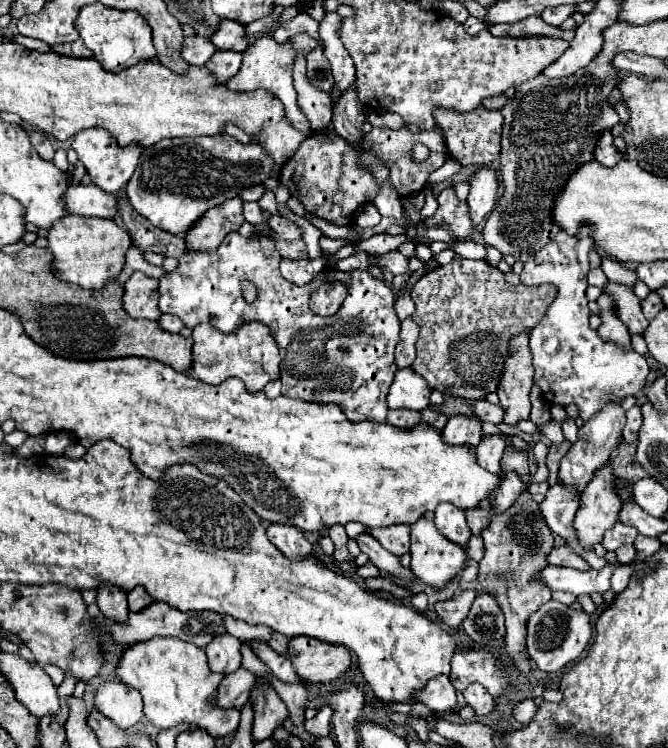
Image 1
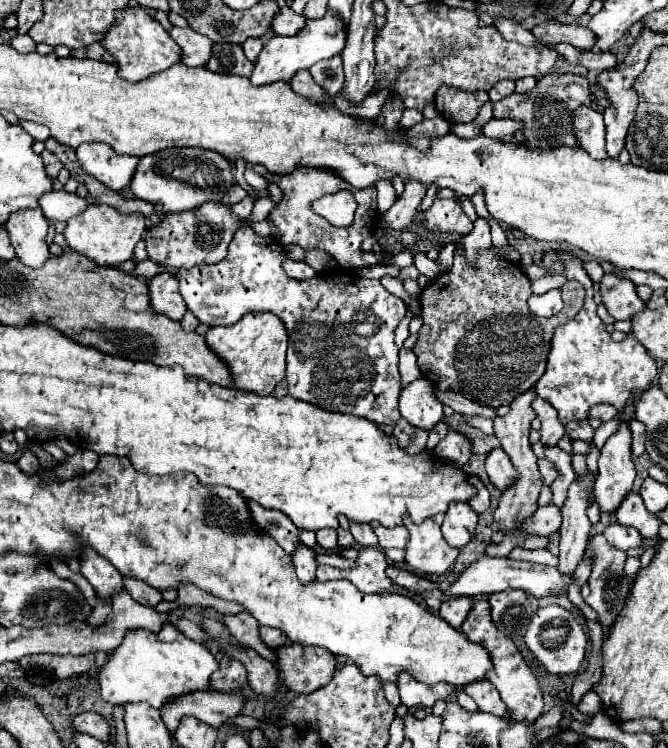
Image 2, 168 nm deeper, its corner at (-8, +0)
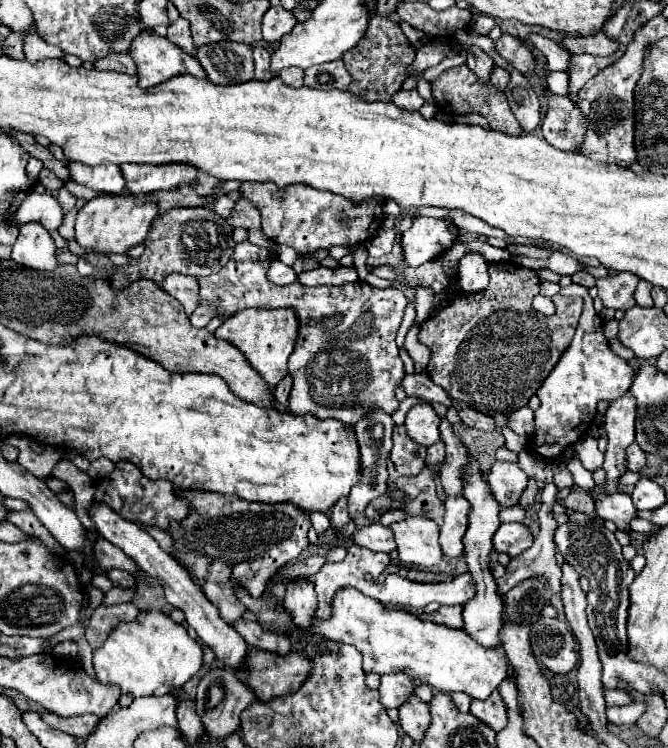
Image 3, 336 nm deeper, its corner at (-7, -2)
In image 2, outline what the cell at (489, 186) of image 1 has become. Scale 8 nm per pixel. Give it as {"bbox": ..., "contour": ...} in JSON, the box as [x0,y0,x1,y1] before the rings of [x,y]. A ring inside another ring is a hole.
{"bbox":[460,218,492,264],"contour":[[[476,218],[474,222],[474,230],[470,234],[466,234],[460,244],[466,248],[466,254],[468,254],[468,264],[474,264],[474,258],[476,258],[476,250],[480,248],[490,248],[492,242],[490,242],[490,224],[486,218]]]}

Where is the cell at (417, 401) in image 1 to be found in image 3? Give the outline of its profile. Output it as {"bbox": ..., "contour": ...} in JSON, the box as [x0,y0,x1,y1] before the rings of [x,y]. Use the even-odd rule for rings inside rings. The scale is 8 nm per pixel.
{"bbox":[405,402,441,448],"contour":[[[423,402],[409,410],[405,418],[405,428],[413,442],[429,448],[439,440],[439,422],[441,420],[437,412],[427,402]]]}

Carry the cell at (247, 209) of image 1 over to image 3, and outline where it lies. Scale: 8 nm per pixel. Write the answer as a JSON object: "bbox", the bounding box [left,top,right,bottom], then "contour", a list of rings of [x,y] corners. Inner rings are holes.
{"bbox":[213,196,235,218],"contour":[[[219,196],[219,200],[215,200],[215,204],[213,204],[213,210],[217,214],[221,214],[223,218],[227,218],[231,214],[233,206],[235,206],[235,202],[229,196]]]}

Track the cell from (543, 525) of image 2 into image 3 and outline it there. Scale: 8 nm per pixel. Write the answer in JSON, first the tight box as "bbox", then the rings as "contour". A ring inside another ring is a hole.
{"bbox":[493,522,533,558],"contour":[[[509,522],[509,524],[501,524],[497,534],[493,536],[493,548],[497,552],[505,552],[511,558],[525,552],[529,546],[533,544],[531,532],[527,526],[523,526],[521,522]]]}

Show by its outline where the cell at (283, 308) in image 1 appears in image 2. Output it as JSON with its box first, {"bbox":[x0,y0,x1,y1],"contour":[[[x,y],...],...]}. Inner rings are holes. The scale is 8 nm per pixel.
{"bbox":[176,224,406,426],"contour":[[[244,224],[238,228],[238,232],[234,234],[230,248],[228,248],[228,256],[216,264],[202,264],[202,266],[194,266],[188,270],[176,270],[176,278],[180,282],[180,294],[188,306],[188,310],[206,326],[232,326],[234,322],[238,322],[244,314],[248,312],[272,312],[276,314],[286,330],[288,330],[288,354],[286,354],[286,380],[288,380],[288,394],[296,400],[304,400],[310,402],[314,406],[320,406],[324,410],[332,410],[332,412],[350,412],[354,416],[366,418],[366,420],[374,420],[380,426],[386,424],[396,424],[400,420],[400,410],[398,410],[398,394],[402,390],[402,380],[400,380],[400,372],[398,372],[398,346],[394,344],[394,330],[400,324],[400,320],[406,316],[406,306],[402,304],[400,298],[392,296],[382,284],[380,280],[370,280],[370,278],[356,278],[356,274],[348,272],[348,270],[340,270],[338,278],[326,278],[326,280],[292,280],[288,278],[288,274],[282,268],[282,260],[286,258],[284,246],[278,240],[272,238],[260,238],[258,234],[254,234],[254,230]]]}

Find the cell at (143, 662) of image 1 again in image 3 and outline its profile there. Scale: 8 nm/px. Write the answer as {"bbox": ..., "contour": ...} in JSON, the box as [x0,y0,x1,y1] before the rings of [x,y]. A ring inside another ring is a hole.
{"bbox":[93,610,203,696],"contour":[[[141,610],[131,622],[117,622],[103,646],[93,650],[95,676],[101,682],[121,686],[123,694],[163,696],[173,688],[181,688],[203,666],[201,646],[187,634],[181,624],[175,624],[159,610]]]}

